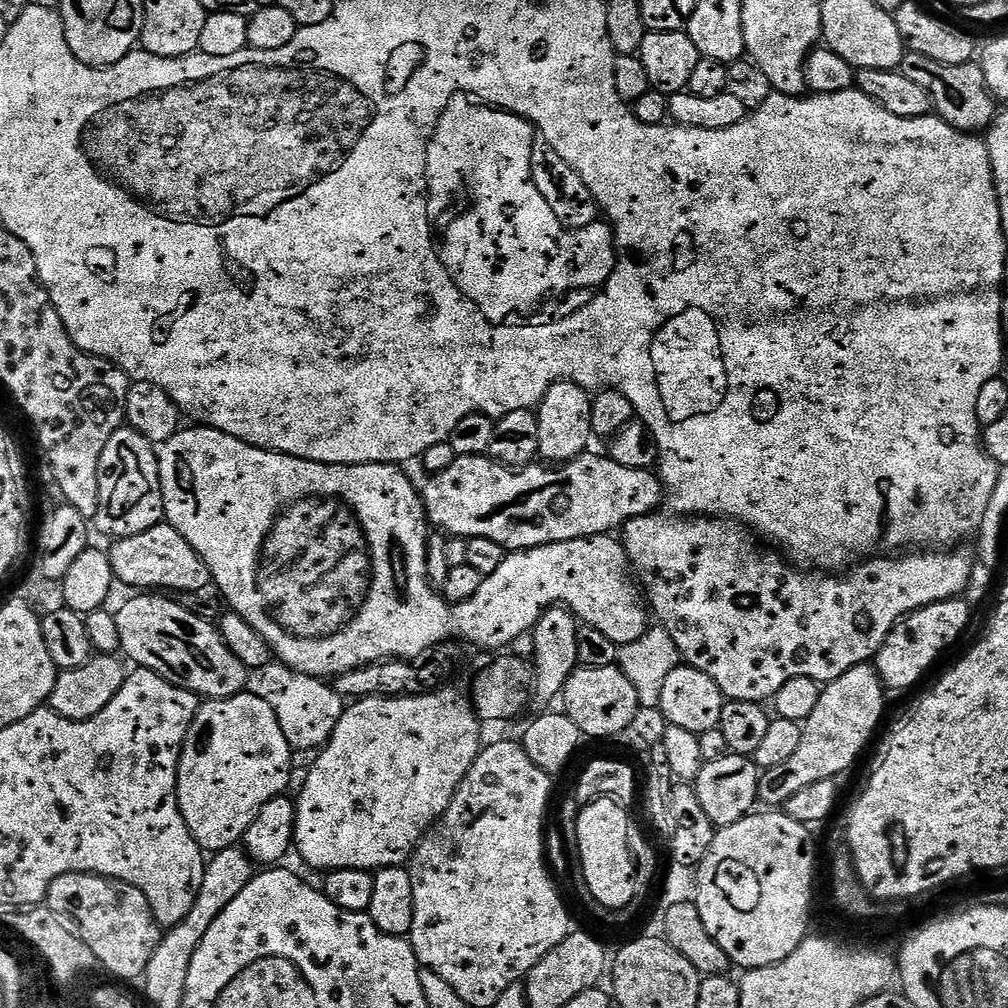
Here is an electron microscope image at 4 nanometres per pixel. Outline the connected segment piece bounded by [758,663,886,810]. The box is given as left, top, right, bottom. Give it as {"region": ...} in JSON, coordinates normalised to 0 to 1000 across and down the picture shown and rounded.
{"region":[[[864,658],[847,661],[847,665],[835,669],[835,673],[816,680],[812,700],[808,700],[808,708],[804,708],[804,712],[797,715],[798,727],[796,736],[792,736],[792,744],[780,756],[776,756],[776,760],[757,763],[754,771],[753,797],[766,804],[773,803],[781,794],[788,792],[792,784],[800,784],[800,780],[808,780],[808,776],[829,774],[840,762],[847,761],[849,753],[864,736],[865,729],[868,728],[869,721],[877,710],[877,689],[879,689],[877,676],[873,674]]]}

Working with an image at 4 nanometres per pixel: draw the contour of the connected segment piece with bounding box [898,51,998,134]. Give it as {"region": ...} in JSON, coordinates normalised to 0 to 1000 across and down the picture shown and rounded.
{"region":[[[898,51],[891,70],[903,81],[915,85],[925,95],[928,110],[942,125],[951,131],[976,133],[984,123],[990,110],[990,100],[978,85],[978,77],[974,73],[971,63],[936,63],[927,62],[927,58],[919,58],[919,54]]]}

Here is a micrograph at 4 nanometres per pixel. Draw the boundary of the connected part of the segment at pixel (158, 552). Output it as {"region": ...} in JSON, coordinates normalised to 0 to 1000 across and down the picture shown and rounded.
{"region":[[[166,518],[154,520],[149,526],[132,532],[120,532],[109,544],[111,561],[116,576],[120,580],[128,579],[131,585],[167,585],[172,583],[175,589],[181,587],[195,587],[210,579],[210,570],[204,558],[177,530],[177,526]]]}

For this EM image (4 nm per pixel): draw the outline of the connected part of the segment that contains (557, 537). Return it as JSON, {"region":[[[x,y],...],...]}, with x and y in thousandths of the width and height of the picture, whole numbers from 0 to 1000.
{"region":[[[481,450],[479,452],[453,452],[452,457],[438,468],[426,471],[425,481],[419,484],[419,495],[425,513],[425,519],[430,525],[438,524],[443,531],[448,534],[486,534],[490,538],[494,538],[502,546],[515,546],[518,544],[533,544],[534,542],[542,542],[550,538],[565,538],[573,534],[581,534],[582,532],[598,532],[606,529],[608,526],[618,525],[619,521],[627,516],[630,512],[645,512],[652,507],[651,504],[655,499],[660,499],[661,485],[658,476],[650,467],[641,464],[626,464],[625,462],[613,462],[613,458],[609,458],[607,453],[602,450],[596,452],[587,452],[588,450],[580,450],[574,452],[572,456],[562,456],[553,459],[551,462],[541,462],[536,458],[529,458],[523,464],[503,464],[500,460],[495,460],[487,452]]]}

